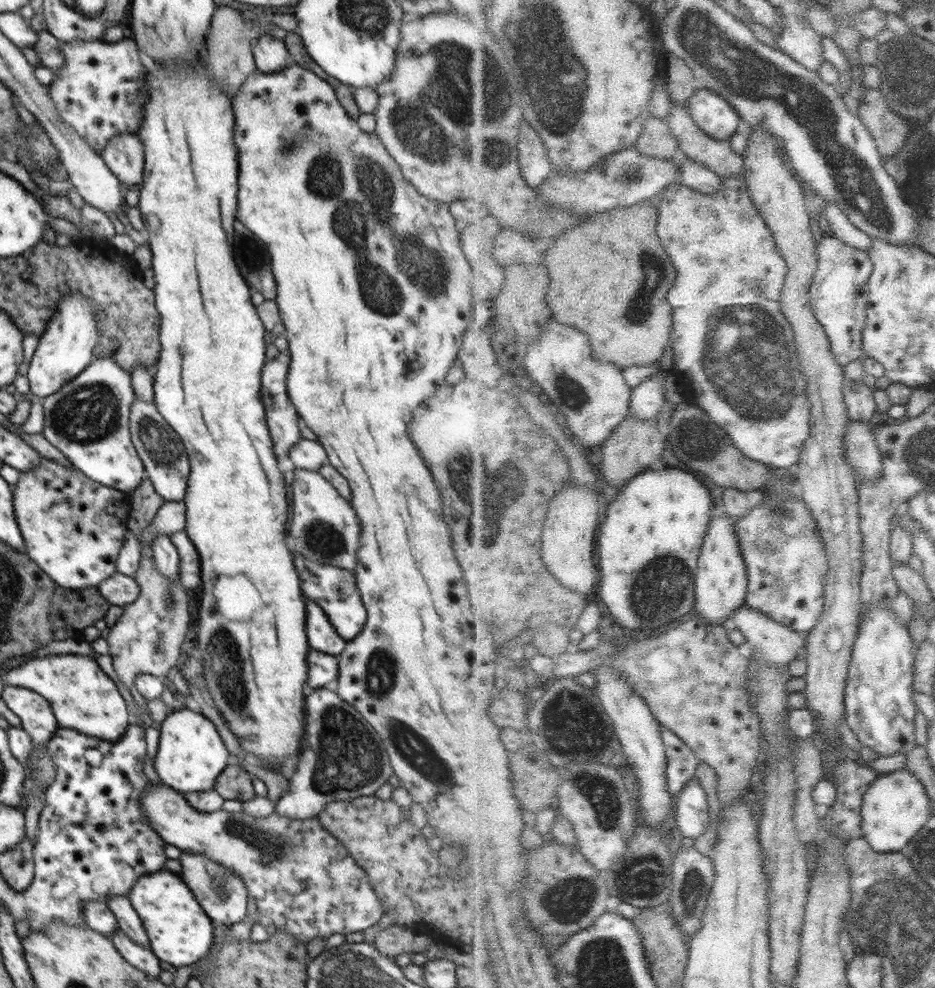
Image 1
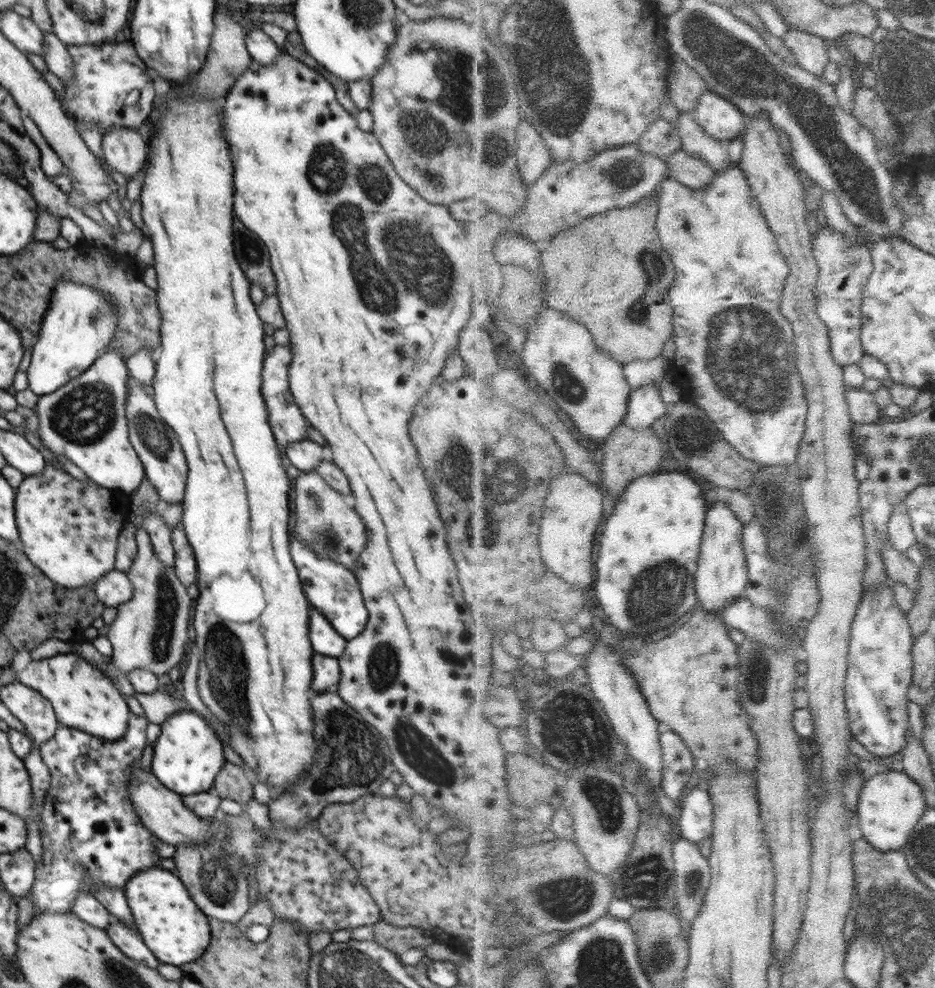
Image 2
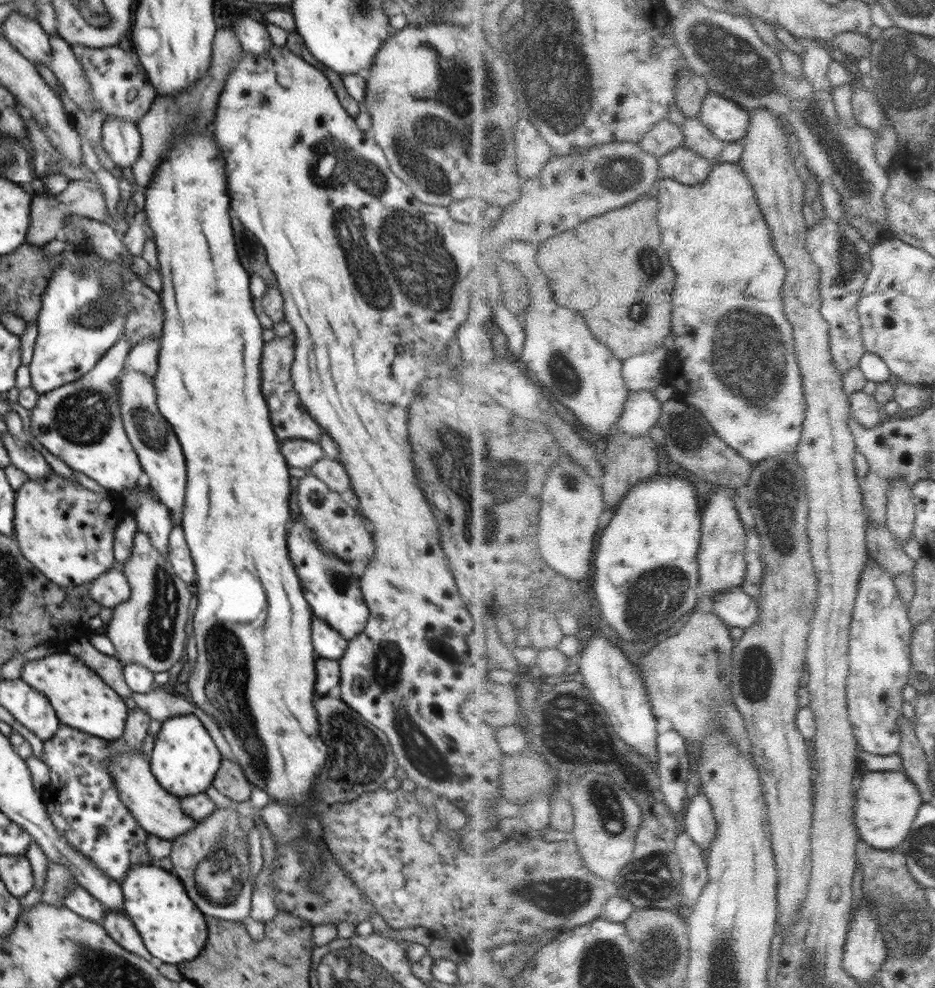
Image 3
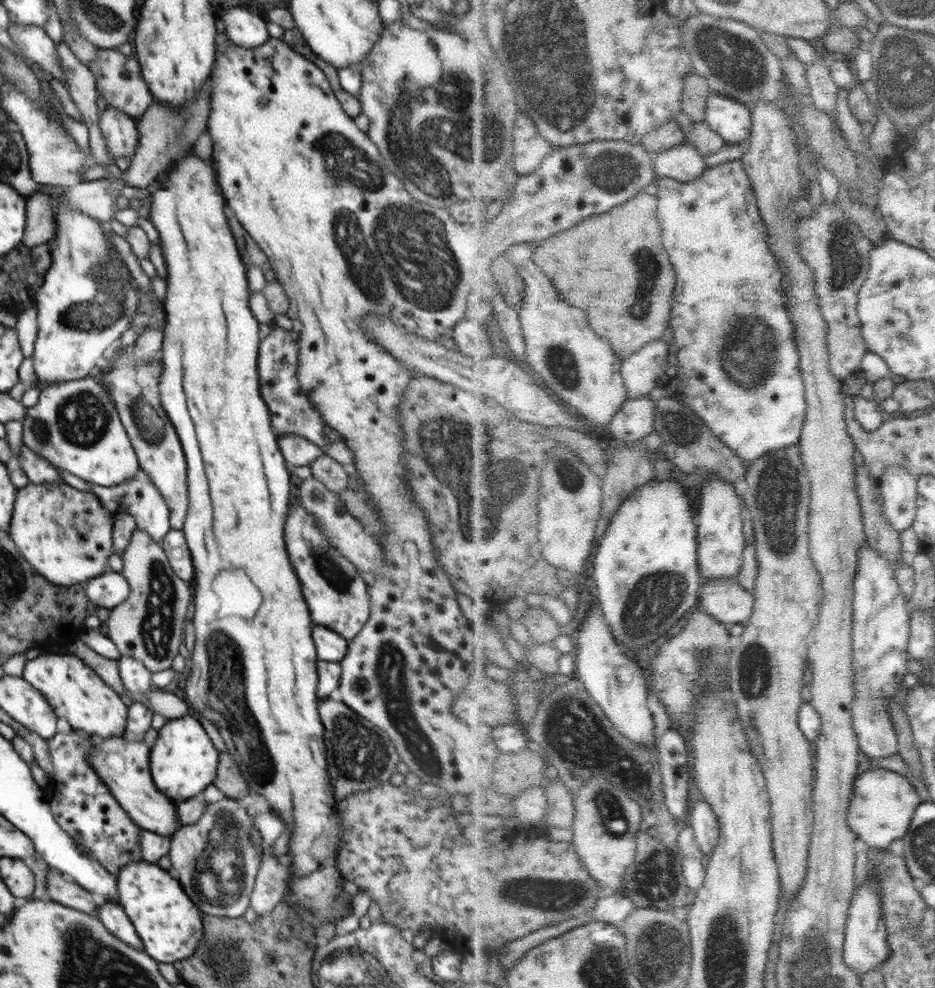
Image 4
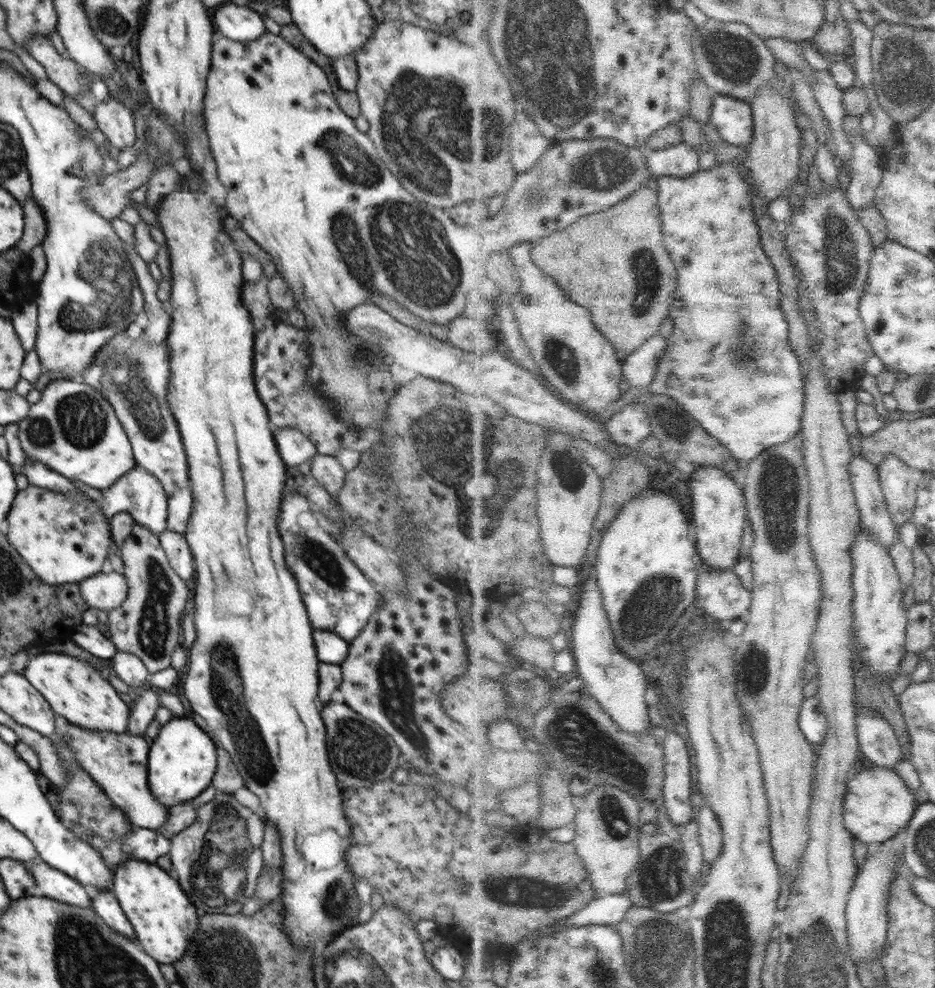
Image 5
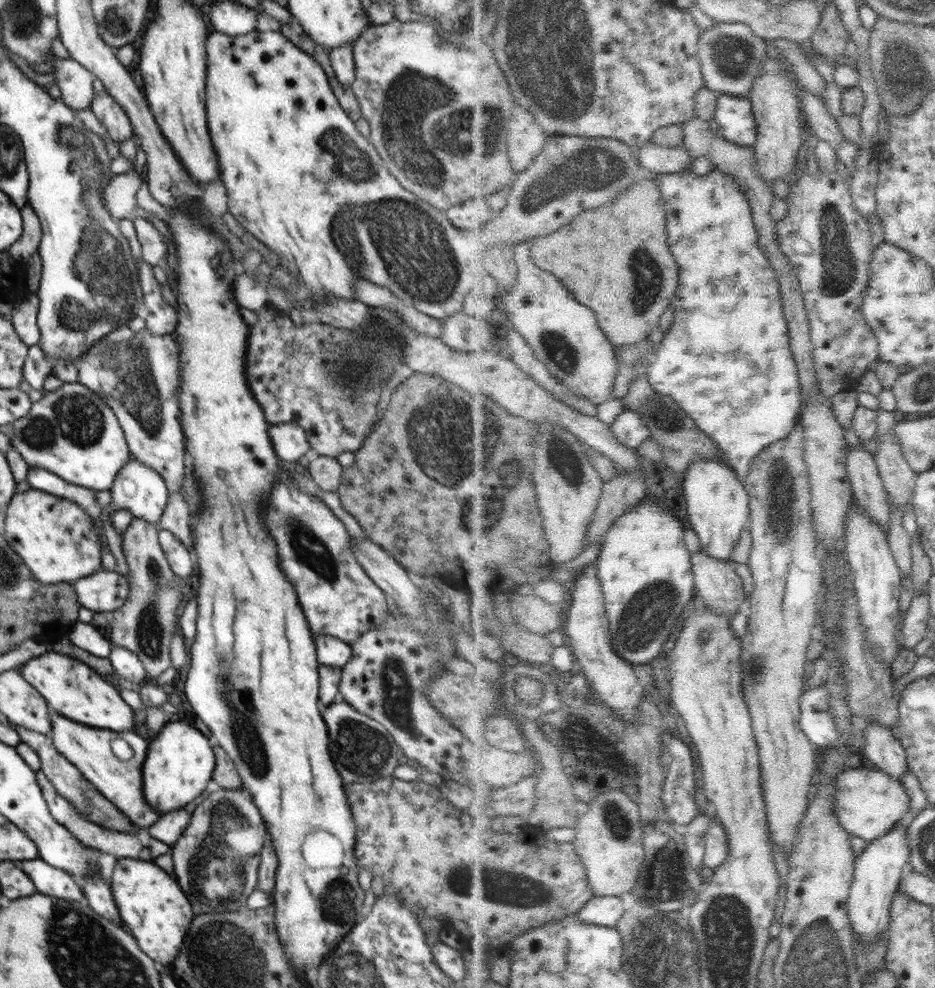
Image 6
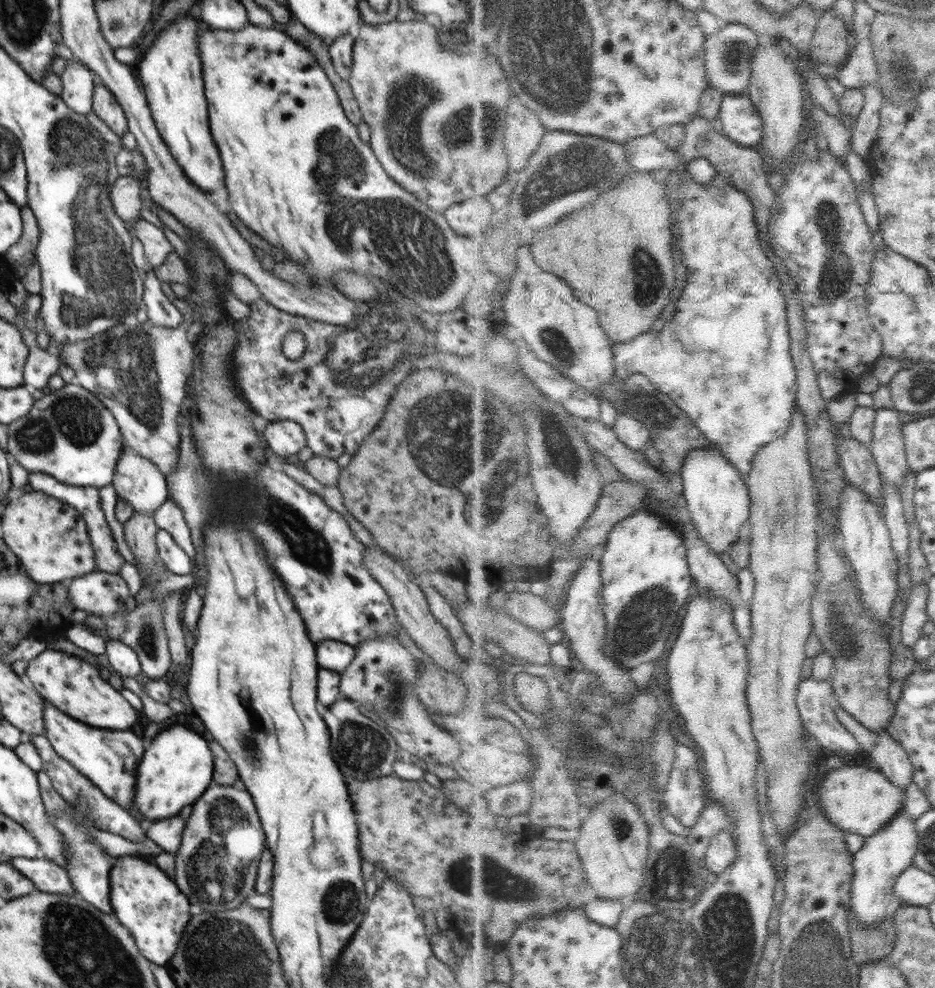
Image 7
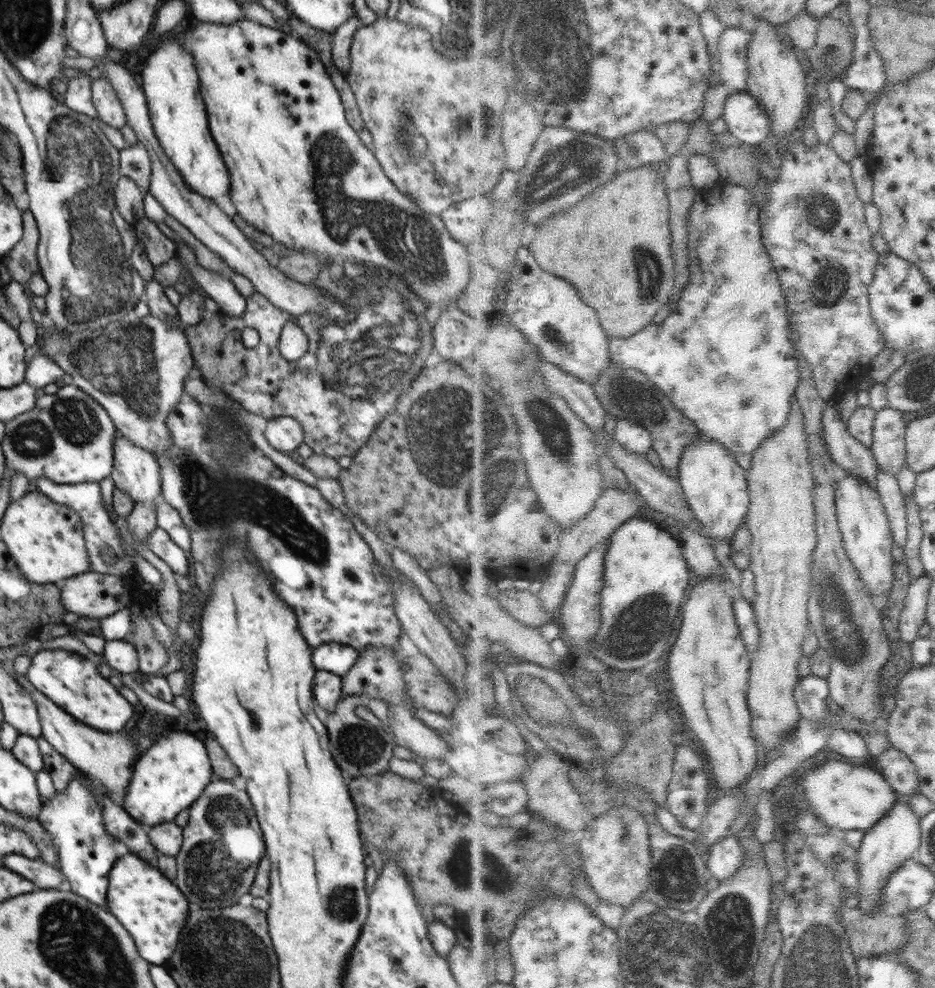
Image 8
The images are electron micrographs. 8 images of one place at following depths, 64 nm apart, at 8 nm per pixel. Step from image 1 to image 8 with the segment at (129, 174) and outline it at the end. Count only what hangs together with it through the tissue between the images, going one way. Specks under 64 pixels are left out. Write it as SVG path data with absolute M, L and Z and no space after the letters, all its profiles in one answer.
M101 76L92 81L92 100L102 122L117 129L126 124L127 116L122 103L106 77Z

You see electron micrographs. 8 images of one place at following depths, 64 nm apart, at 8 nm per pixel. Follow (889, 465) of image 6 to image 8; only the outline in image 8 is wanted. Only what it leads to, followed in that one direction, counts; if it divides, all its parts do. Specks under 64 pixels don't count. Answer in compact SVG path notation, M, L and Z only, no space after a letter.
M889 406L880 409L877 412L877 420L875 423L875 442L872 448L880 467L891 474L900 474L900 470L904 465L908 465L907 452L907 433L909 423L906 420L906 414L901 410L891 408Z

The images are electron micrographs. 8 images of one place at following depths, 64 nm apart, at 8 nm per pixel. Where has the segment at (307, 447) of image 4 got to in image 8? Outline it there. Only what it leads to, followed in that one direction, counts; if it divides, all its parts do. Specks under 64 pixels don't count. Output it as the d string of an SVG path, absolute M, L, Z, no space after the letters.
M290 416L268 419L265 437L275 450L285 455L296 451L304 443L301 425Z

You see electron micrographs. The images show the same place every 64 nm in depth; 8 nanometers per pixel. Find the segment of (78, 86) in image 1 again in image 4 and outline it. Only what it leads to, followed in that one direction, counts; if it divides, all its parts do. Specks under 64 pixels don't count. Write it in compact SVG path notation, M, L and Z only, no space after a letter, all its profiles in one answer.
M100 49L96 62L88 68L96 77L97 94L106 99L107 105L112 105L112 107L126 112L132 118L136 119L138 116L142 116L154 102L150 88L142 76L138 60L129 54L126 57L126 54L122 54L118 49Z

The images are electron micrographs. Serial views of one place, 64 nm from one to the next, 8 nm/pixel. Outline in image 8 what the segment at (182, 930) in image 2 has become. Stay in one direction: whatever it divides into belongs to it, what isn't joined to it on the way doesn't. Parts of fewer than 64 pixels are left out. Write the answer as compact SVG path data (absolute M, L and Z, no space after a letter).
M132 852L118 857L109 873L110 886L105 902L136 942L140 956L152 965L162 965L172 956L180 930L188 918L188 902L170 880L152 864Z

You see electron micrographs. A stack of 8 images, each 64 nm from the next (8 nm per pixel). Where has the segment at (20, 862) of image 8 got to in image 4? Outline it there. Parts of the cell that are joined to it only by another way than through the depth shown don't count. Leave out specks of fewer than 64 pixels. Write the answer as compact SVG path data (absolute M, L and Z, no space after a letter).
M47 869L45 892L45 897L52 901L85 914L97 916L99 902L97 898L90 894L87 889L80 887L80 884L62 875L57 869Z

